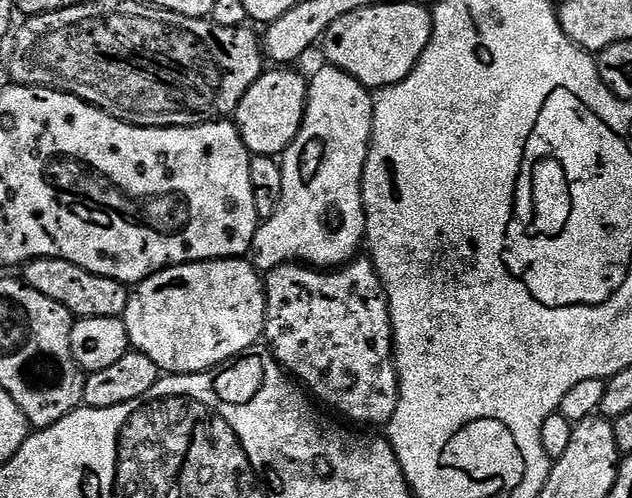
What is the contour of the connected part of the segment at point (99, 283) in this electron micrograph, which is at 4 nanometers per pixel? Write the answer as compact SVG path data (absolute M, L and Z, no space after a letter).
M39 257L23 266L22 280L25 285L38 291L38 295L46 295L46 299L54 299L54 303L62 303L73 318L79 319L114 319L123 318L130 296L129 286L118 279L110 279L106 275L94 275L66 259L57 257Z

